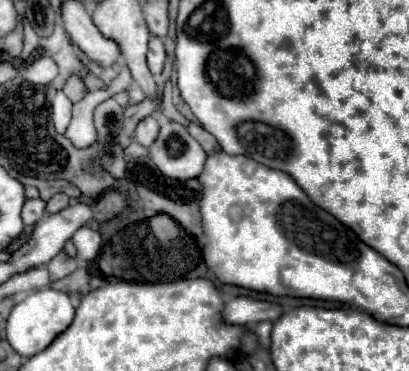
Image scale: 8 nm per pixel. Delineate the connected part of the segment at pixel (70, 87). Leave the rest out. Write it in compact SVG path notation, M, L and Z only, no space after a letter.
M70 78L64 86L64 92L76 102L76 100L82 100L84 98L84 84L78 80L78 78Z

